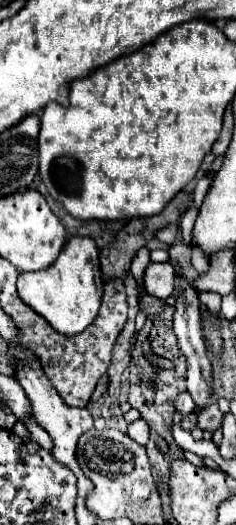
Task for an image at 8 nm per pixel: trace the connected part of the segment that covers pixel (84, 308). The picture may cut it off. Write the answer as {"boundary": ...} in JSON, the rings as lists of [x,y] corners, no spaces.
{"boundary":[[[71,236],[49,268],[39,272],[21,272],[17,278],[17,290],[21,300],[41,314],[57,332],[73,336],[85,330],[95,320],[103,296],[99,250],[93,238]]]}

